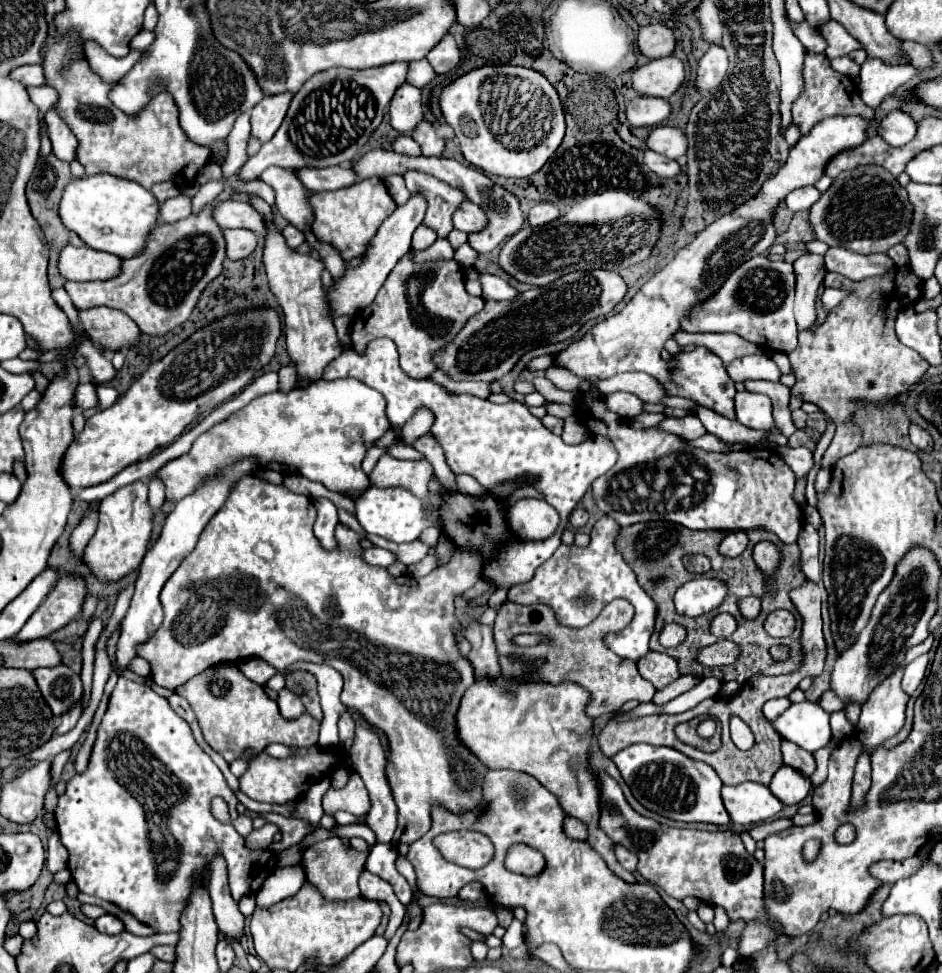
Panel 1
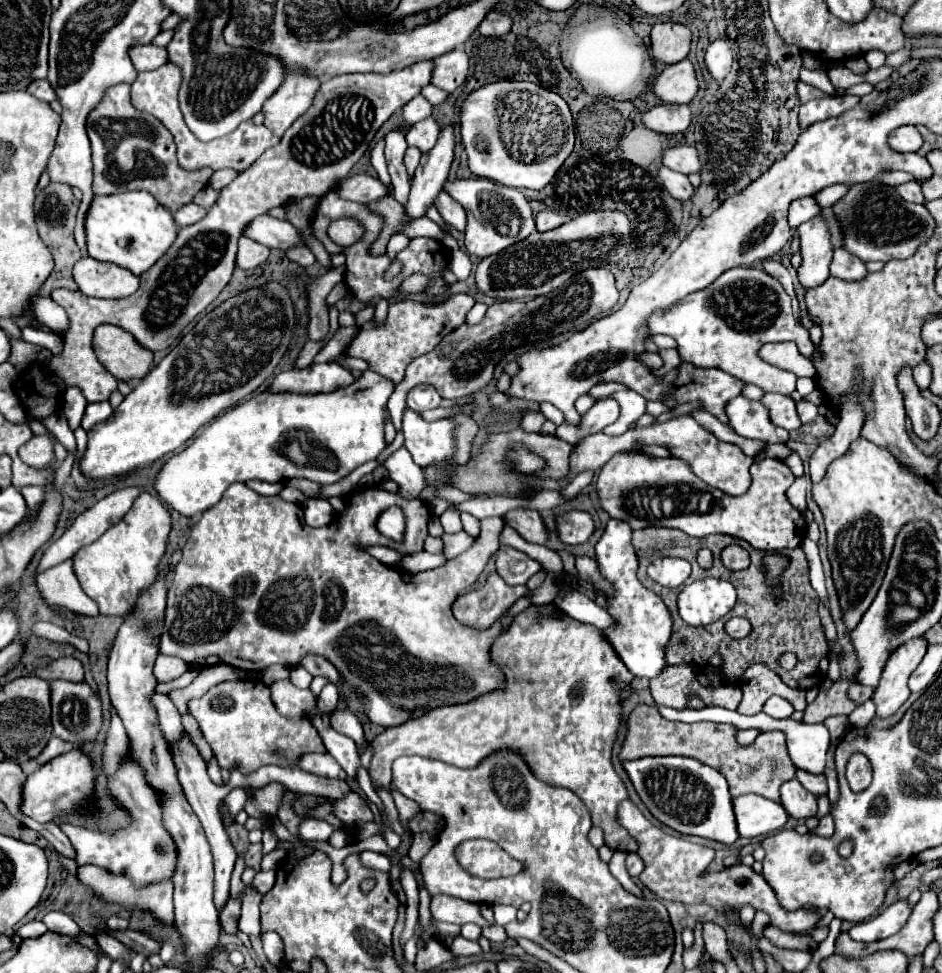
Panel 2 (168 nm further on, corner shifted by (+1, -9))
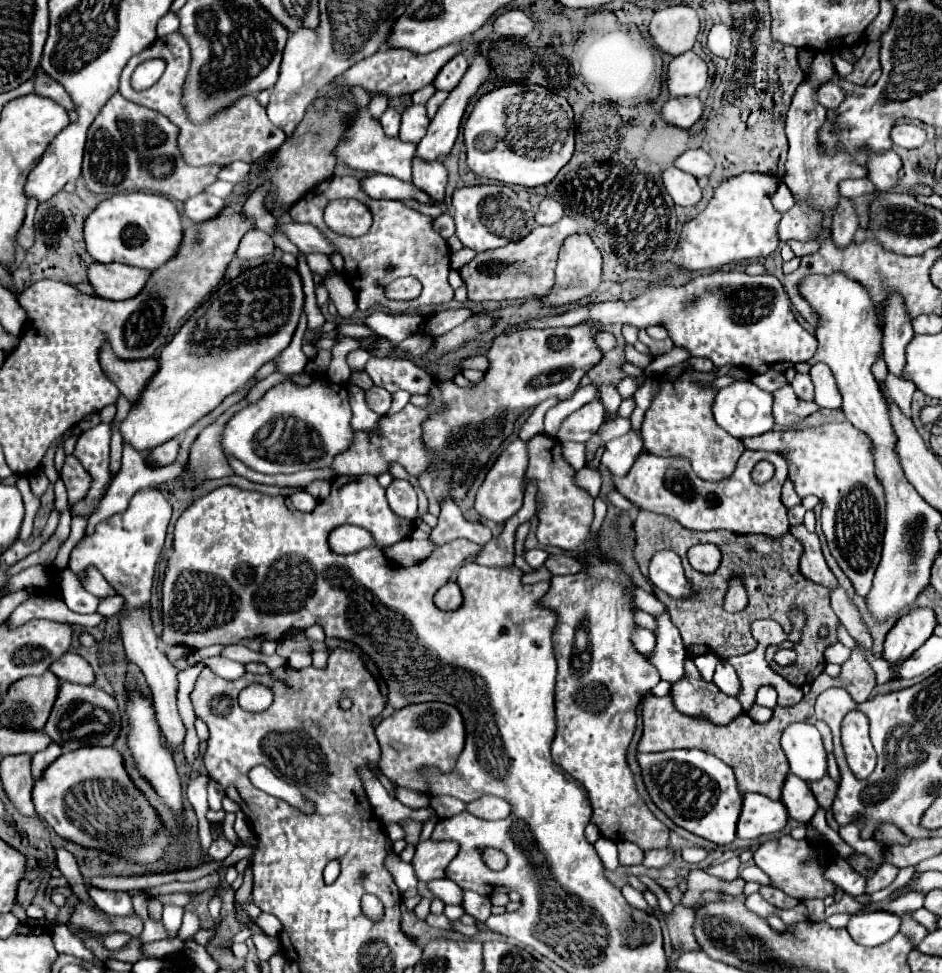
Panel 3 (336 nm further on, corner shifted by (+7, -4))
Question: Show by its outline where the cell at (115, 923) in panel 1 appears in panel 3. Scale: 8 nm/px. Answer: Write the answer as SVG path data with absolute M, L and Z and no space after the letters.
M87 888L89 898L95 902L97 908L105 910L113 916L123 916L125 912L133 912L131 896L125 890L101 890L101 888Z

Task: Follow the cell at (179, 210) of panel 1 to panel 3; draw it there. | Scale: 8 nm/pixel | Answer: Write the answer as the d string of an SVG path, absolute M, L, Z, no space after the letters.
M197 194L193 198L189 198L183 206L183 218L191 224L197 224L197 222L205 222L205 220L211 220L215 216L219 216L219 212L225 208L225 200L223 198L217 198L217 196L211 196L211 194Z

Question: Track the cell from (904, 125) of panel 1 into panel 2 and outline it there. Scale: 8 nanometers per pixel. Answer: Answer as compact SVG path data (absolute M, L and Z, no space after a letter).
M905 125L905 127L899 127L895 129L891 135L889 135L889 147L897 153L911 153L911 151L905 151L905 149L913 149L917 151L921 147L923 139L921 139L921 133L917 131L917 127L913 125Z

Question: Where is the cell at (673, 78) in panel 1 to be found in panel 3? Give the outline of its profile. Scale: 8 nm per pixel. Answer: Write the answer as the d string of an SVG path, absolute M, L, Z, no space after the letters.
M685 52L671 60L667 84L671 96L697 96L707 84L707 64L695 52Z

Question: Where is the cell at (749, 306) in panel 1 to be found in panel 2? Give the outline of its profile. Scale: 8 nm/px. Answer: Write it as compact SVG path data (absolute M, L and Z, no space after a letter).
M735 267L723 273L715 283L711 283L711 287L705 287L695 295L687 295L683 303L655 311L647 325L651 327L651 335L671 335L677 341L683 361L695 363L697 367L719 367L721 371L743 379L743 383L757 385L767 393L791 395L795 391L797 377L761 361L757 351L763 343L795 341L797 345L803 345L805 357L813 351L807 329L793 321L791 297L785 293L783 285L763 269L751 267Z

